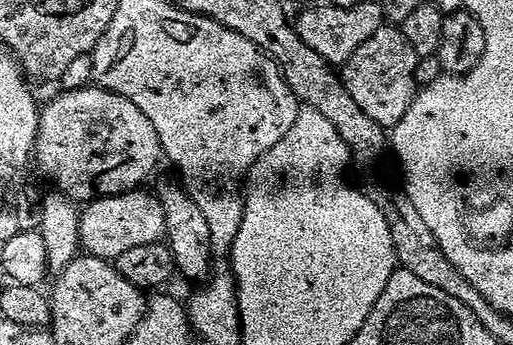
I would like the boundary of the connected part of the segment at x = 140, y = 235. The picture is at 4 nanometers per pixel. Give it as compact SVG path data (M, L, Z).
M130 190L110 196L99 196L96 200L88 201L80 209L78 238L80 247L88 255L113 262L119 254L123 254L123 250L135 250L139 246L155 244L164 237L163 210L159 206L156 195L152 191L141 191L145 190Z

